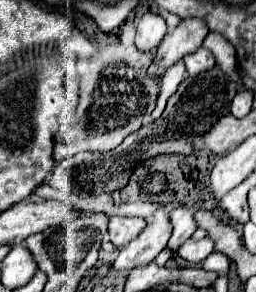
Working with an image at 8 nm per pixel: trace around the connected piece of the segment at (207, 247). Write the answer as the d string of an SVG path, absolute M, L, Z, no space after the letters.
M203 238L199 242L193 242L193 240L187 240L179 250L177 254L189 262L203 262L209 254L213 252L213 242L209 238Z

